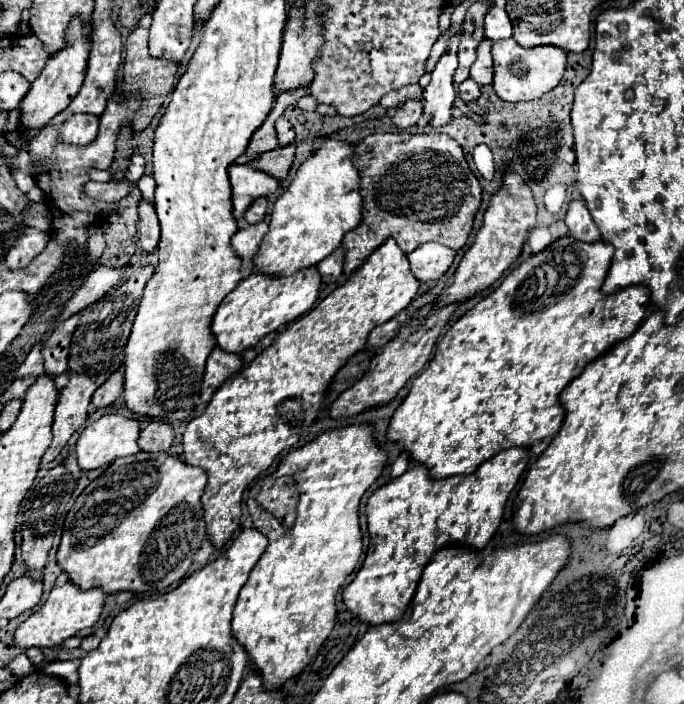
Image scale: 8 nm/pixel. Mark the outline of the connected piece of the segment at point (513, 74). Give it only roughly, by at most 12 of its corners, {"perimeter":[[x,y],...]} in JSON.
{"perimeter":[[493,41],[493,89],[503,101],[531,101],[563,77],[555,45]]}

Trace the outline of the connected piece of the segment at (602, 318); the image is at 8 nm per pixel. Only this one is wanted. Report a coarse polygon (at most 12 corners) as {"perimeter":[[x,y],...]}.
{"perimeter":[[609,243],[529,255],[443,335],[387,437],[431,477],[557,435],[629,337]]}

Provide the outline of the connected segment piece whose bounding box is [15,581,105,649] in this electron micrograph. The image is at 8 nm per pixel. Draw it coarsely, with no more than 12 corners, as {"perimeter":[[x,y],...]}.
{"perimeter":[[67,581],[15,631],[19,647],[55,647],[93,627],[101,589]]}

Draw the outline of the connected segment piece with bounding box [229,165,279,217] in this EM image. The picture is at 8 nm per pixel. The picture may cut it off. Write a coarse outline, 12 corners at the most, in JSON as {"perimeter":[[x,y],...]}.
{"perimeter":[[231,165],[233,217],[243,217],[279,181],[251,165]]}

